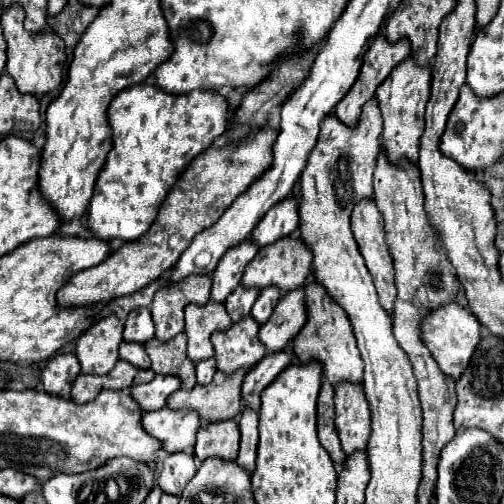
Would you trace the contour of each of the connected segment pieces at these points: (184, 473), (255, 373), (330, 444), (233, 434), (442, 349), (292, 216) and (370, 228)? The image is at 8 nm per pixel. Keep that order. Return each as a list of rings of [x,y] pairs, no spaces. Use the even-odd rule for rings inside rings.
[[[185,452],[169,454],[163,460],[163,470],[159,474],[157,484],[165,494],[179,496],[181,488],[185,488],[187,480],[193,478],[193,472],[197,472],[197,466],[189,454],[185,454]]]
[[[275,352],[265,354],[245,376],[243,380],[243,402],[245,406],[259,410],[259,396],[261,392],[275,380],[275,376],[291,364],[289,352]]]
[[[323,380],[319,400],[317,400],[317,432],[319,432],[321,444],[329,452],[335,468],[341,470],[343,464],[345,464],[345,454],[341,452],[341,444],[337,440],[333,418],[335,418],[335,412],[333,412],[333,386],[327,380]]]
[[[235,418],[209,422],[199,428],[195,442],[195,454],[199,460],[205,460],[209,456],[227,456],[235,460],[237,452],[239,452],[239,428]]]
[[[451,302],[451,304],[441,306],[425,316],[423,326],[421,326],[421,338],[423,338],[425,346],[431,350],[439,368],[457,382],[461,378],[463,370],[467,368],[479,340],[481,340],[479,330],[481,330],[479,320],[467,308],[459,306],[457,302]]]
[[[287,196],[285,200],[281,200],[281,204],[277,202],[277,206],[267,212],[267,216],[263,216],[261,224],[253,228],[251,238],[259,246],[267,246],[283,236],[289,236],[297,226],[299,226],[299,202],[297,198]]]
[[[361,200],[361,204],[357,204],[353,208],[351,214],[351,230],[355,236],[355,242],[359,246],[359,252],[365,260],[365,266],[373,278],[373,284],[377,288],[379,294],[379,302],[385,308],[385,312],[389,316],[393,316],[393,300],[395,300],[395,282],[393,282],[393,260],[389,258],[389,248],[385,244],[385,230],[383,230],[383,216],[377,210],[377,206],[371,200]]]

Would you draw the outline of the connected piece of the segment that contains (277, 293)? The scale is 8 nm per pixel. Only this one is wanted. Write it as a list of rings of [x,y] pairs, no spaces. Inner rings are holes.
[[[263,288],[259,298],[255,300],[253,308],[251,308],[251,314],[253,318],[259,322],[259,324],[265,324],[277,304],[277,300],[281,298],[281,290],[279,288]]]

